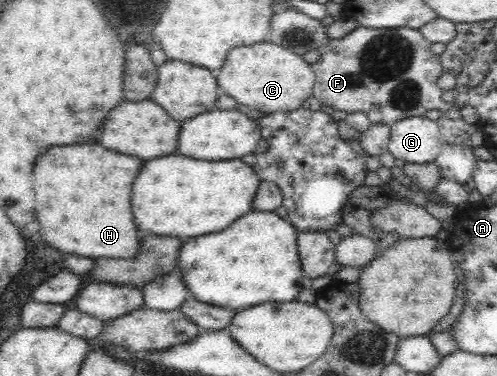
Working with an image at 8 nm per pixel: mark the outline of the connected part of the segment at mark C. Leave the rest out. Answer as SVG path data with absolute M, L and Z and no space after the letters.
M270 41L230 49L223 65L216 71L219 90L243 104L262 111L292 112L302 107L303 101L312 97L315 74L309 63L282 45Z

